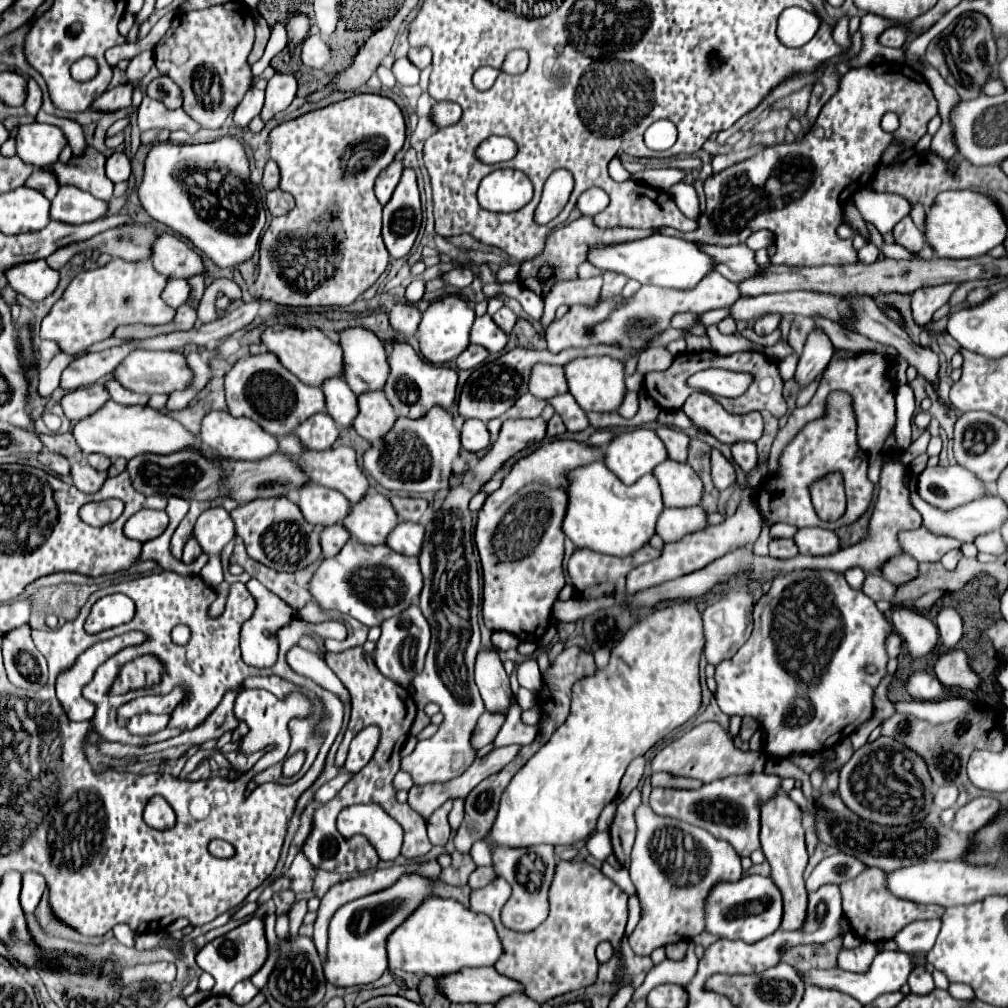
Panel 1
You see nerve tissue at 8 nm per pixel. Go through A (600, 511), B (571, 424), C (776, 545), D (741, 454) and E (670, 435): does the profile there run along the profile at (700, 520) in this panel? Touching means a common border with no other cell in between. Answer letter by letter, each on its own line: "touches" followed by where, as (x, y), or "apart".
A: touches (656, 521)
B: apart
C: apart
D: apart
E: apart

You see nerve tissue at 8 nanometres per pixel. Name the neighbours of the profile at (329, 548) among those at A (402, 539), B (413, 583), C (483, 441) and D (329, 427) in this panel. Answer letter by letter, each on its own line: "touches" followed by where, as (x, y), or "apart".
A: apart
B: touches (339, 551)
C: apart
D: apart

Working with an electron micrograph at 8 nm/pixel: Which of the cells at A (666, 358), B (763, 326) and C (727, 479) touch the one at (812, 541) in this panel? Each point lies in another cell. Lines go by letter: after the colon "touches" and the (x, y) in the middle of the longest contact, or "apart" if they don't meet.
A: apart
B: apart
C: apart

